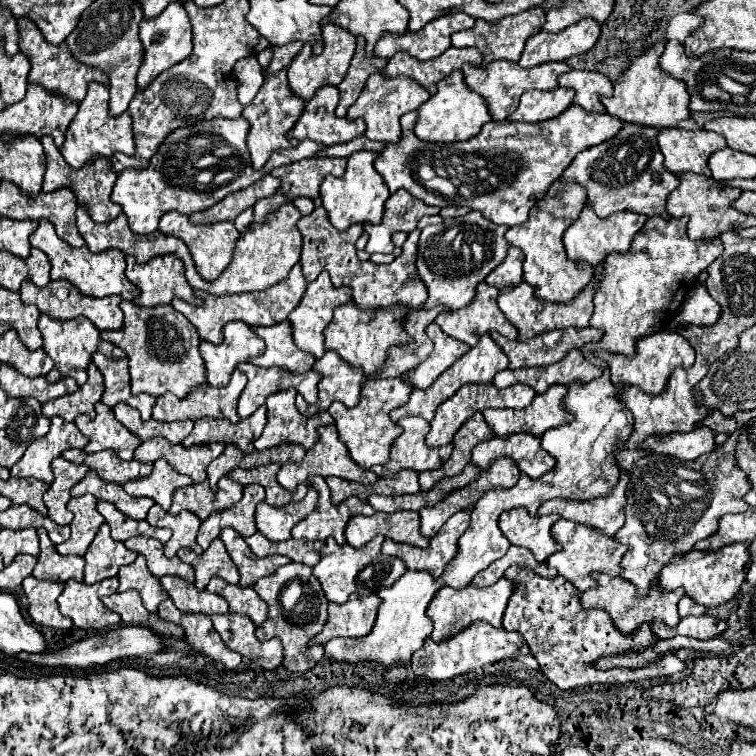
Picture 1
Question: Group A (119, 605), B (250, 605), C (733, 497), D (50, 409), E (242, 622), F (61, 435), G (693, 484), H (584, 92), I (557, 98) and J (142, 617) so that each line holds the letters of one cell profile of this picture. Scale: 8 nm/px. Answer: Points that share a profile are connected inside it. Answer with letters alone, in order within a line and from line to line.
A J
B
C G
D
E
F
H
I

